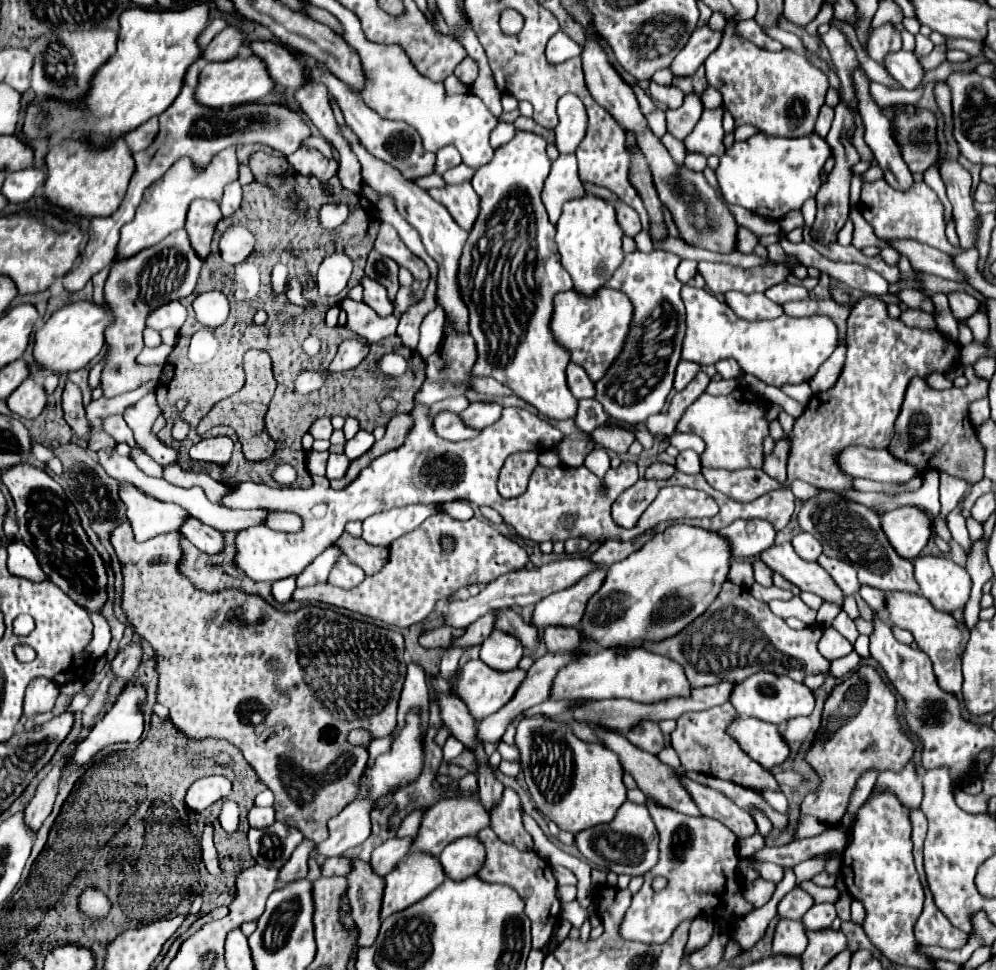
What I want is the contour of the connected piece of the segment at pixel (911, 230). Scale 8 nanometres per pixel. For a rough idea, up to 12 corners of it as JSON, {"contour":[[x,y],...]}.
{"contour":[[864,182],[858,208],[876,236],[950,256],[944,208],[924,182]]}

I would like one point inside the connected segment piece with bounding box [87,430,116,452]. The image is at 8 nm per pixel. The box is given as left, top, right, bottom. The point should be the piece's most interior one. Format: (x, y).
(101, 439)

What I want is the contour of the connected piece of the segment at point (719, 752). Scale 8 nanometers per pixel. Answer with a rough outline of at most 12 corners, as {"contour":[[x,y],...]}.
{"contour":[[730,702],[678,718],[670,744],[684,770],[778,790],[726,734]]}

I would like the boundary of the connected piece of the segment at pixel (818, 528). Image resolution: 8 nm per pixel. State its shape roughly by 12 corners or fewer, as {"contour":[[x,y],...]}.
{"contour":[[820,490],[796,520],[860,584],[920,590],[874,510]]}

